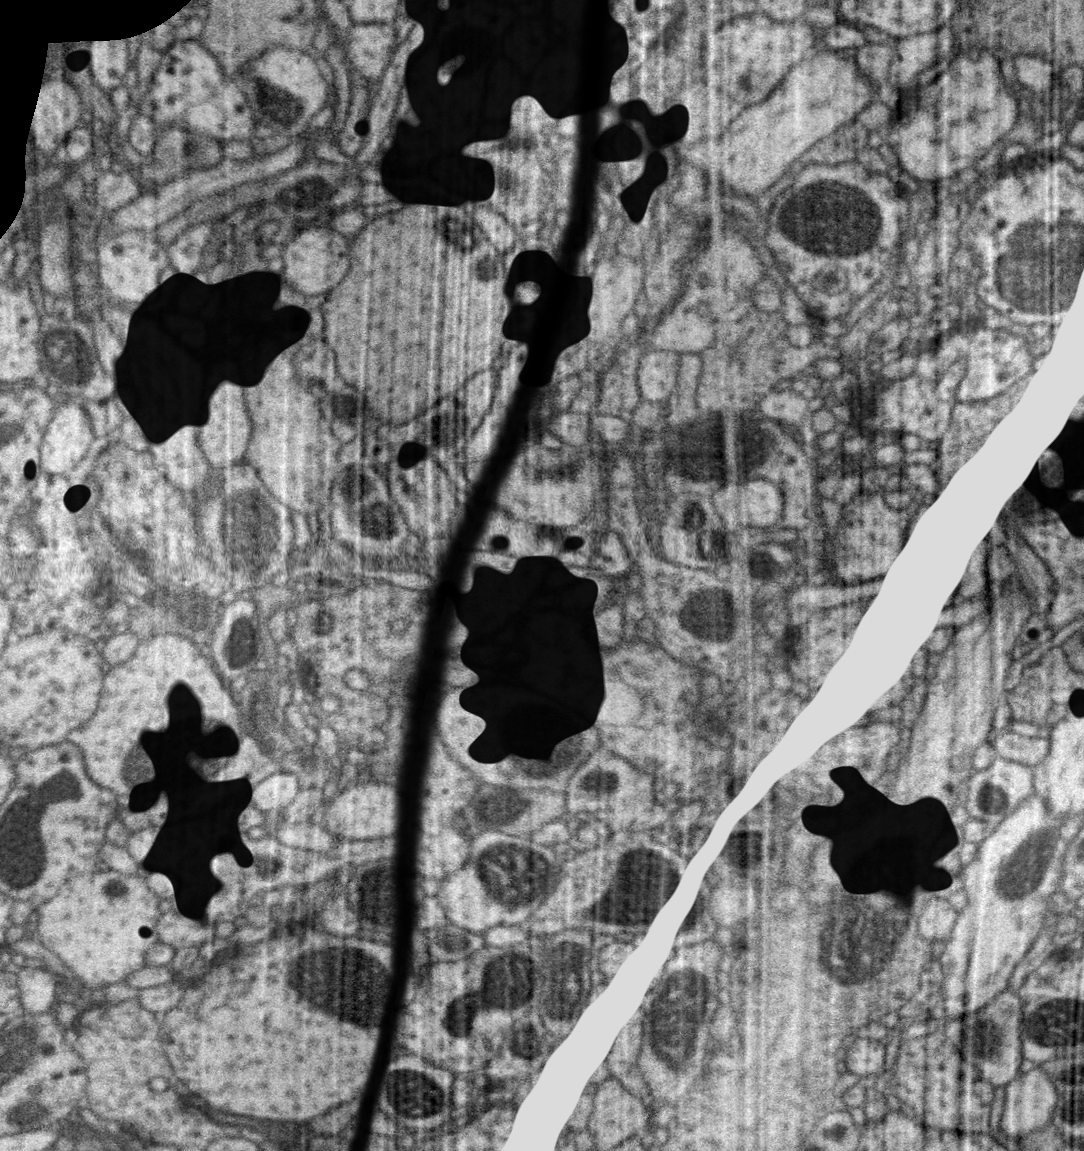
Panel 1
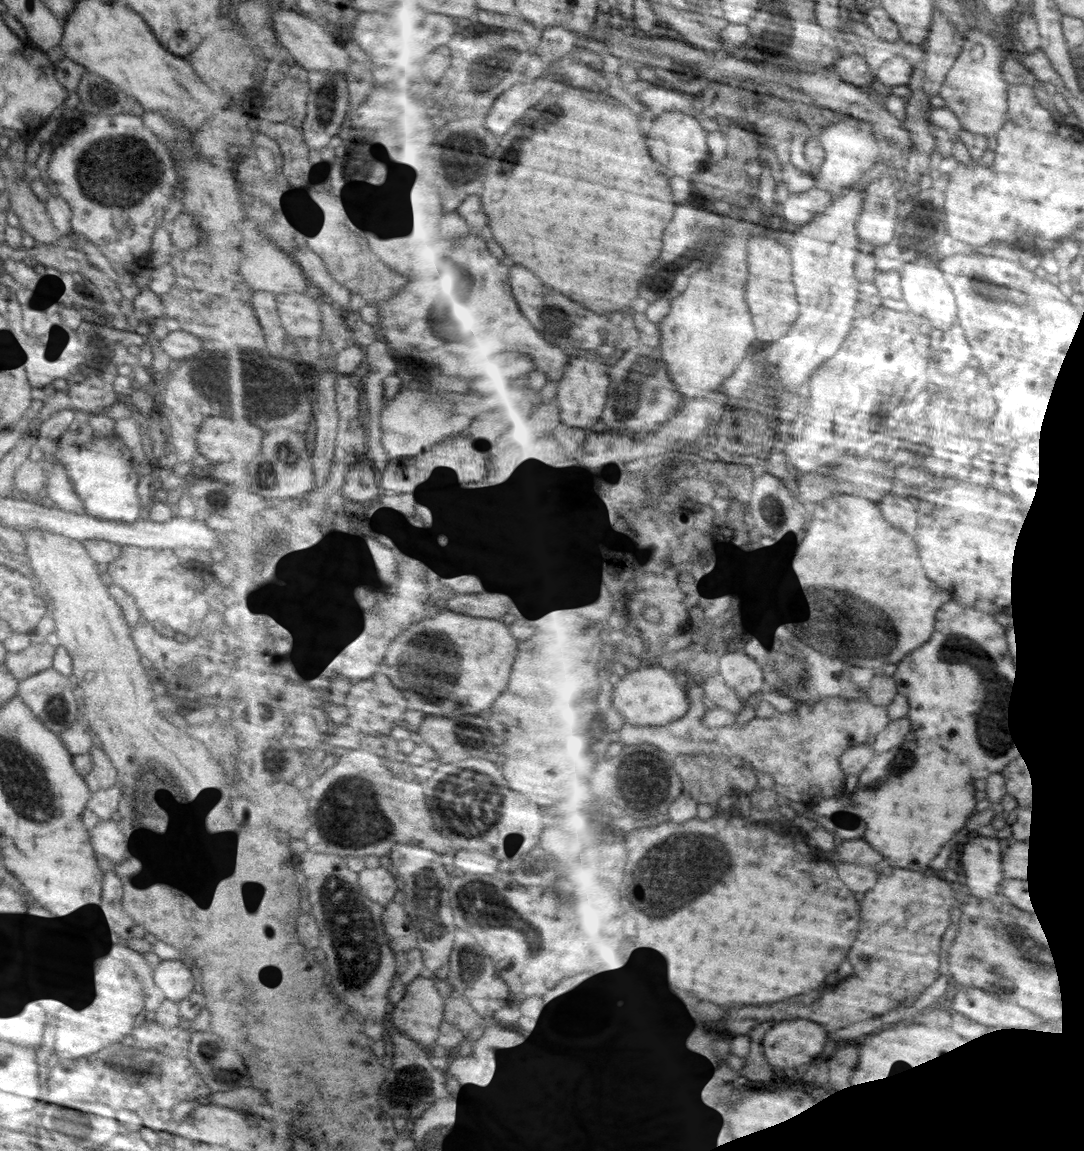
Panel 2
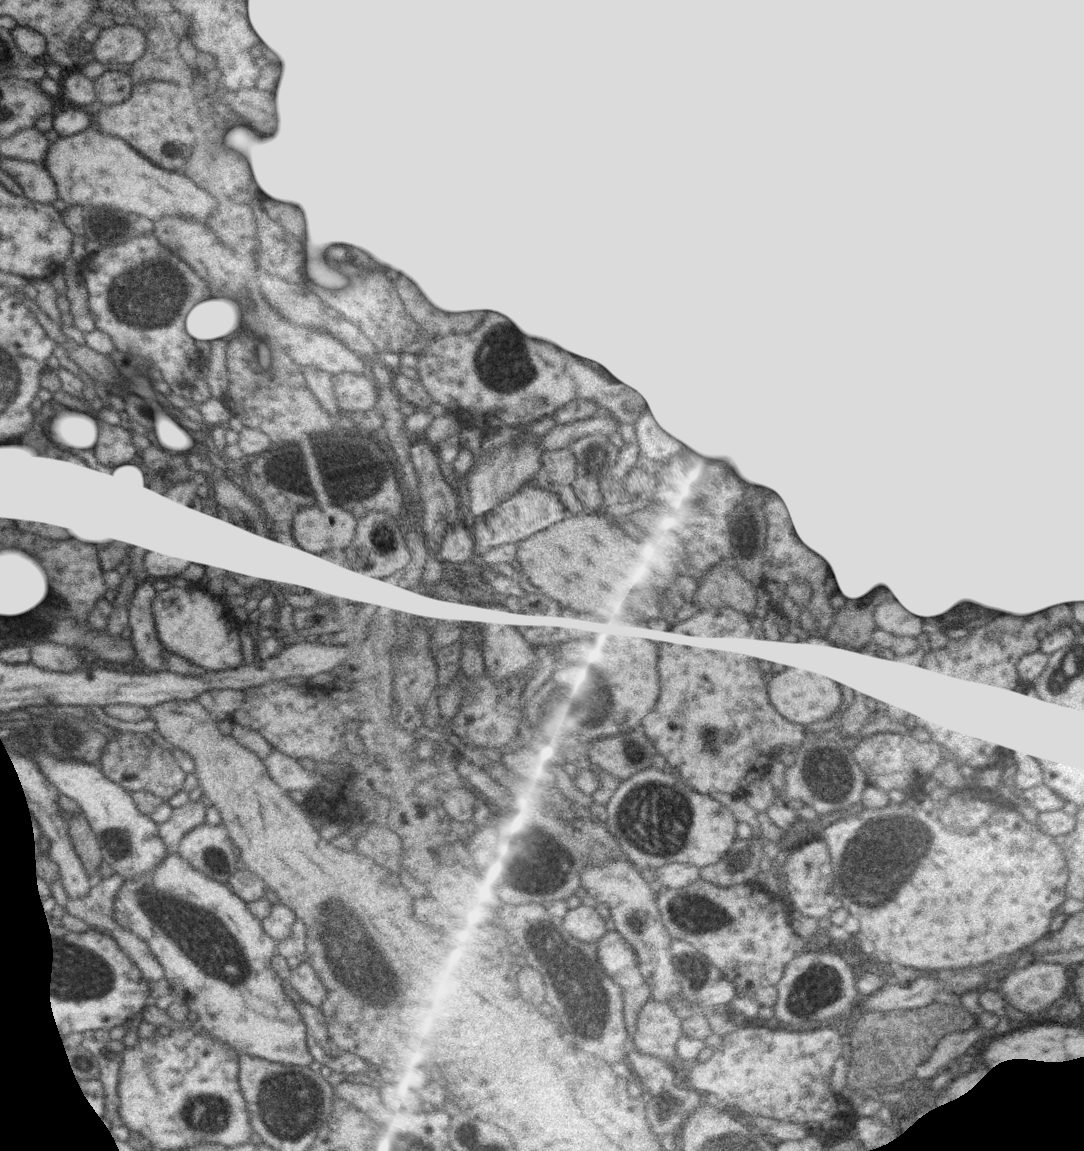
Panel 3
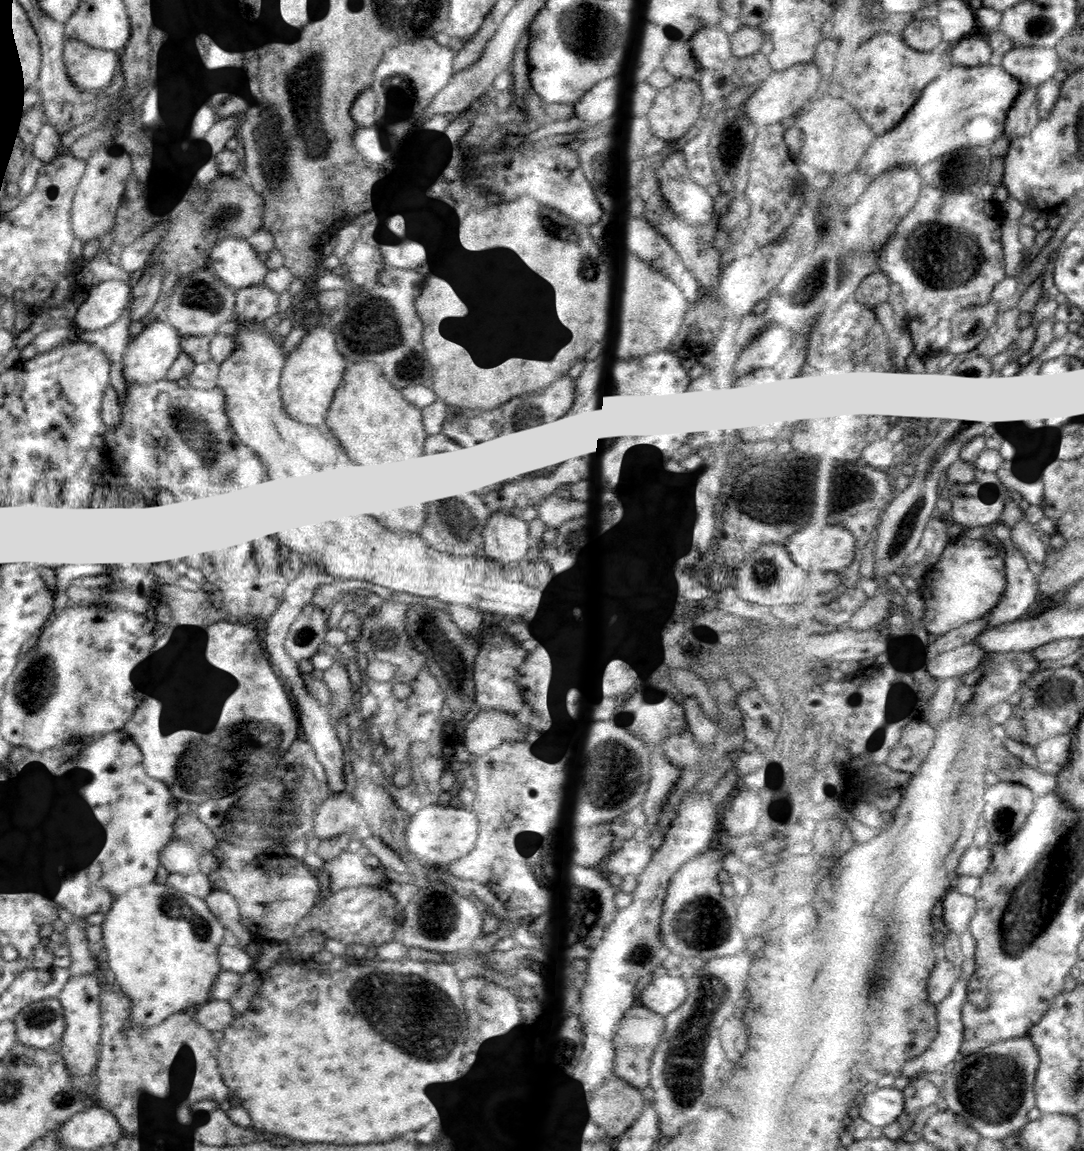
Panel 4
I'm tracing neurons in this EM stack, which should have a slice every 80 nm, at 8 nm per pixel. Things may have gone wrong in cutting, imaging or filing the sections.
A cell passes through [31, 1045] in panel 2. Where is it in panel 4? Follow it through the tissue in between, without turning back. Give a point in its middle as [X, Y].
[1053, 1135]

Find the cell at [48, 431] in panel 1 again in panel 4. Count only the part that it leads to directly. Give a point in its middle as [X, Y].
[146, 356]

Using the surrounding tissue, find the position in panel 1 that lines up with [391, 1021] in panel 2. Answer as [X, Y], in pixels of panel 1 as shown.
[644, 1114]

